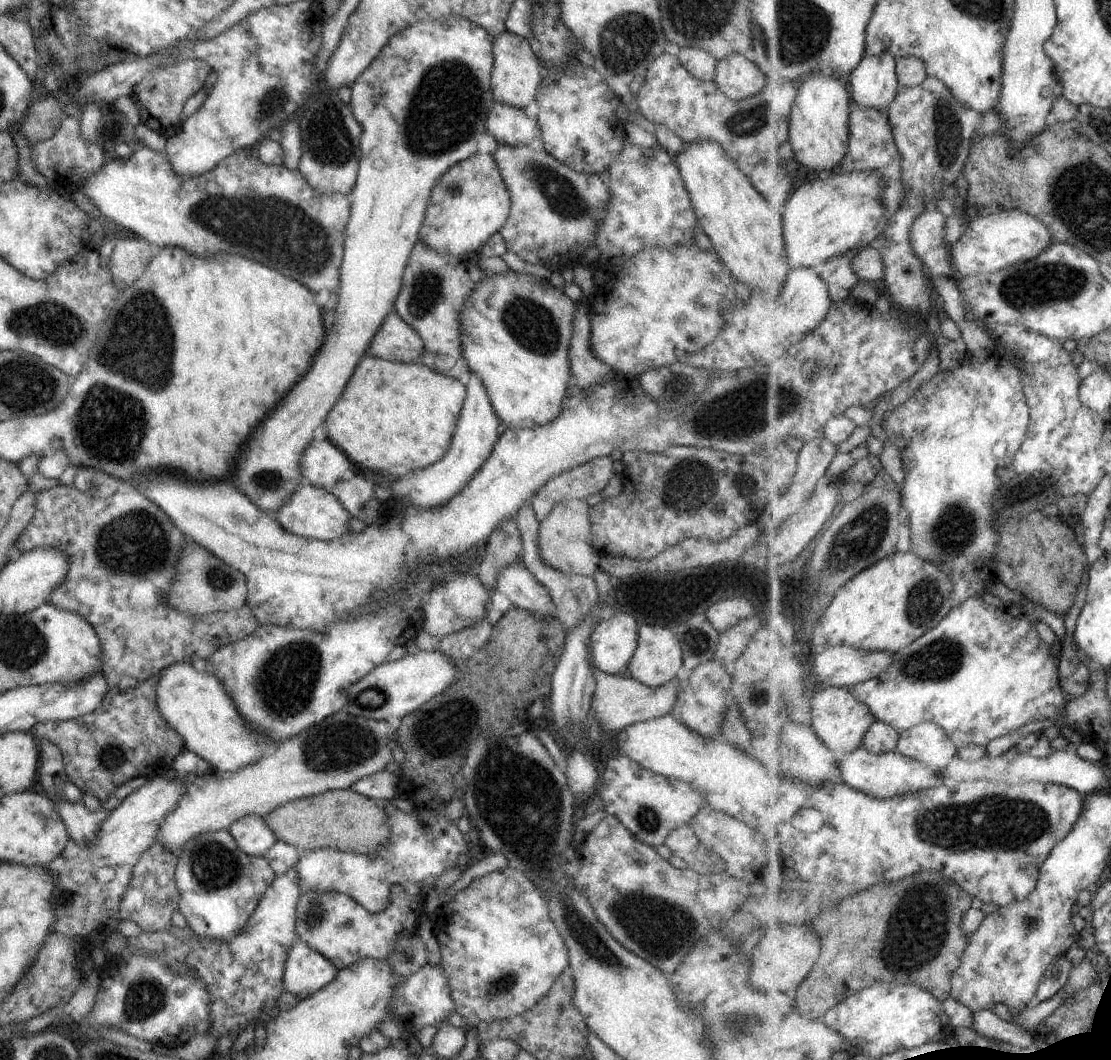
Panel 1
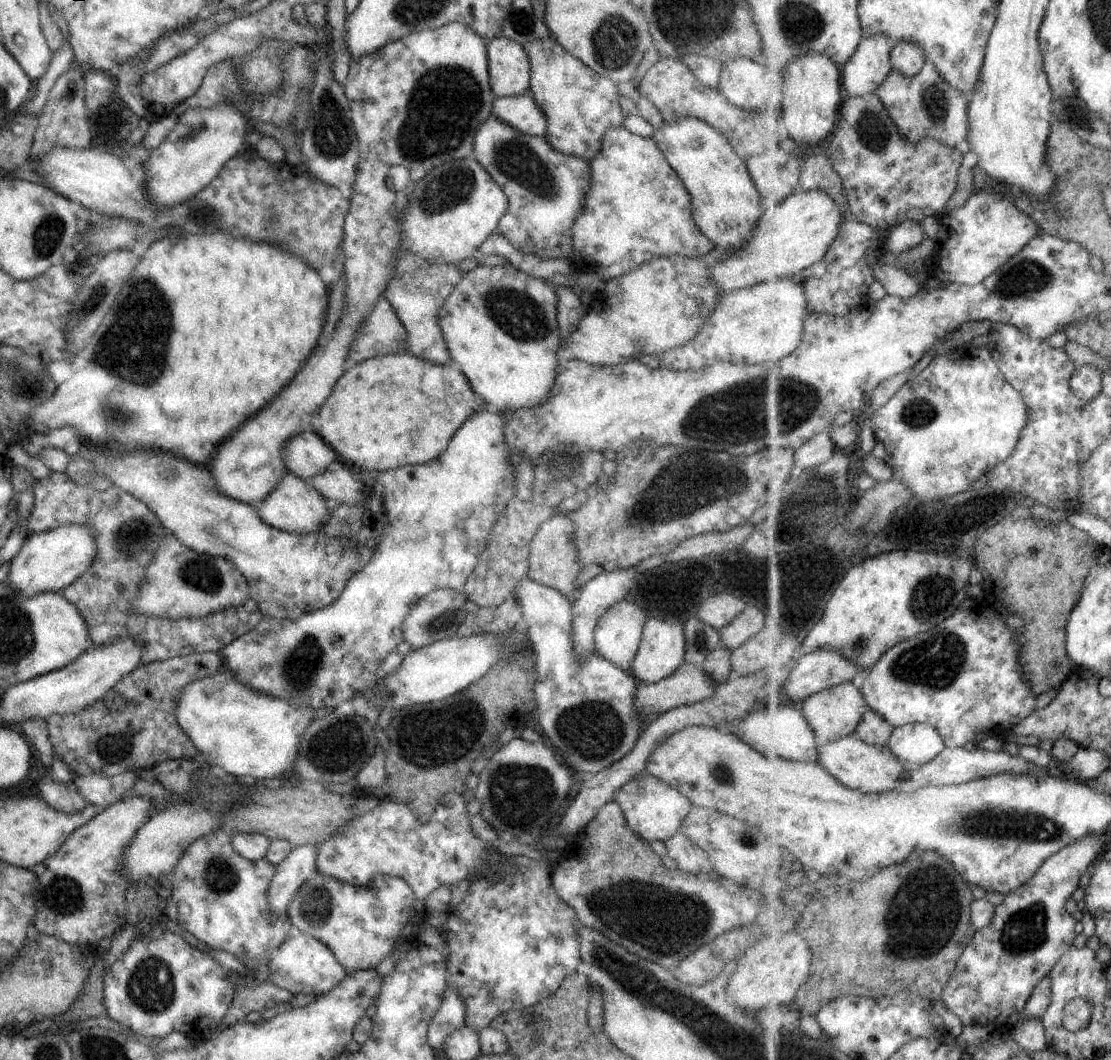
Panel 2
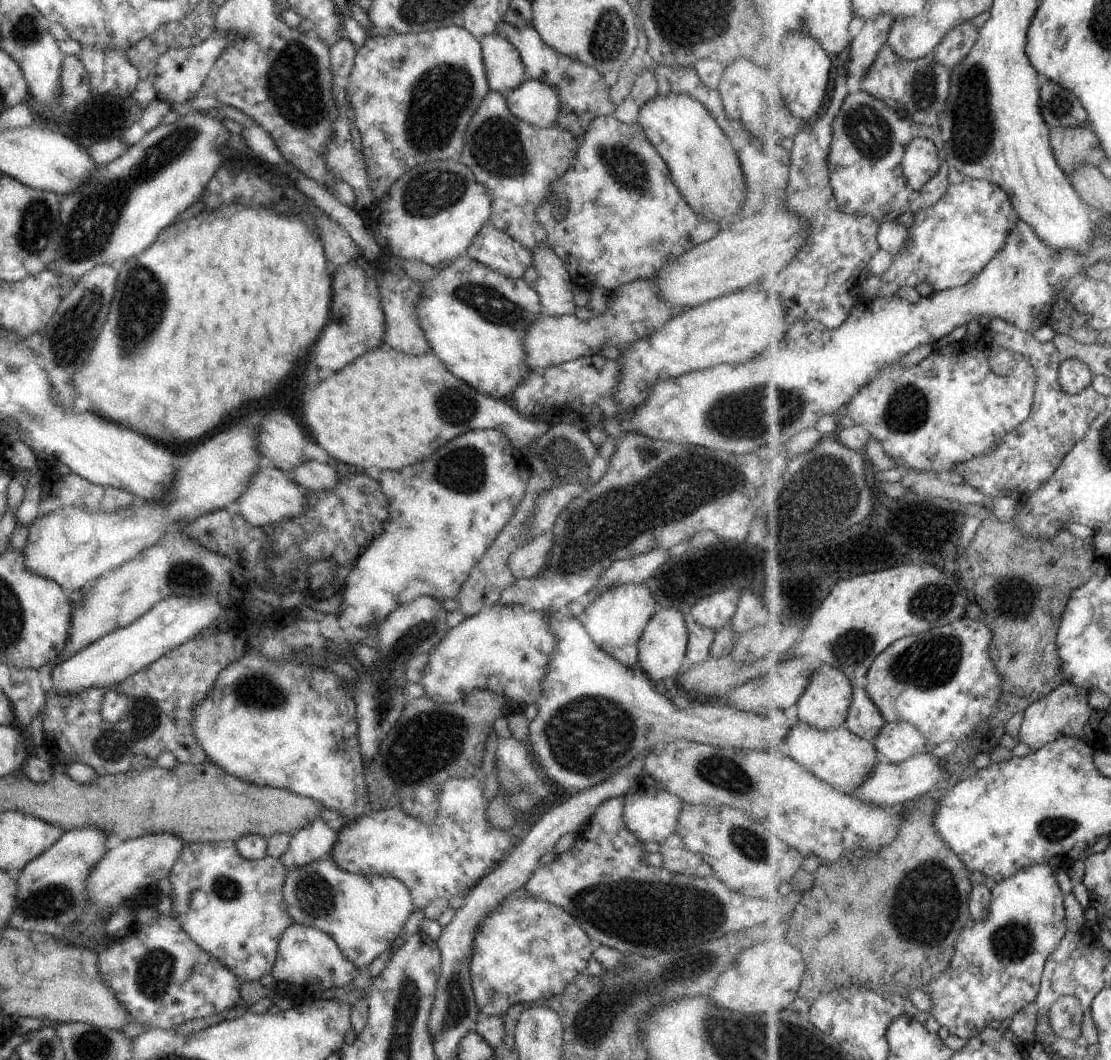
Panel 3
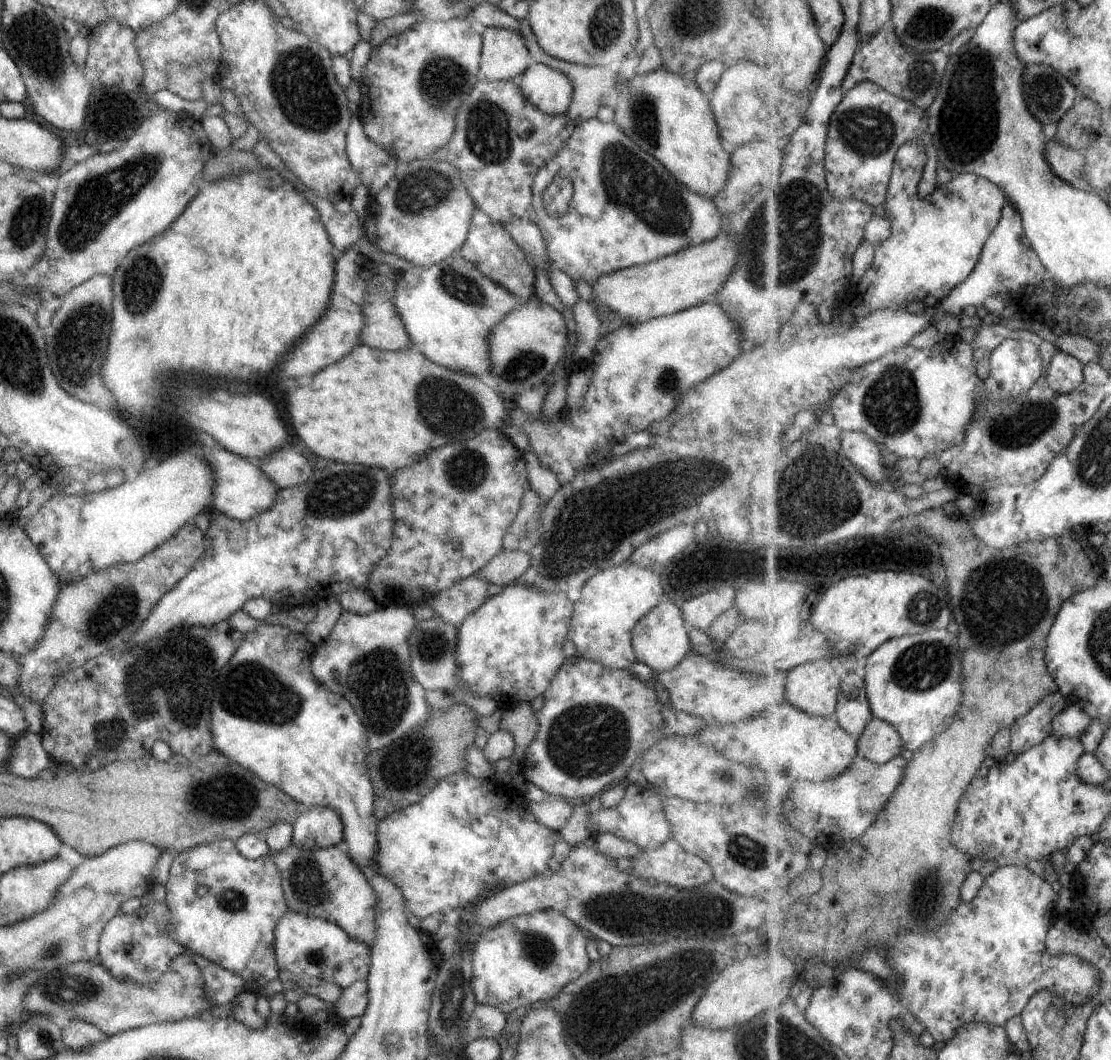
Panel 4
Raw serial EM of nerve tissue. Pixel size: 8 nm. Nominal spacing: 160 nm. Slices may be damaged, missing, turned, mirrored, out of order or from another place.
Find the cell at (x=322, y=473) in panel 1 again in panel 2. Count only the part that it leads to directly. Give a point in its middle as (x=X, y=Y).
(x=305, y=454)

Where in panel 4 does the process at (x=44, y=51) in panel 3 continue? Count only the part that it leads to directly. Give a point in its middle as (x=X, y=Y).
(x=32, y=35)

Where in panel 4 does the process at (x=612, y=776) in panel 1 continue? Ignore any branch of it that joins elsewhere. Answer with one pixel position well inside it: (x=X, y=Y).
(x=638, y=819)

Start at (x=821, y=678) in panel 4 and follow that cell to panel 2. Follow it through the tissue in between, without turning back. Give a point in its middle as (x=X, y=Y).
(x=835, y=713)

